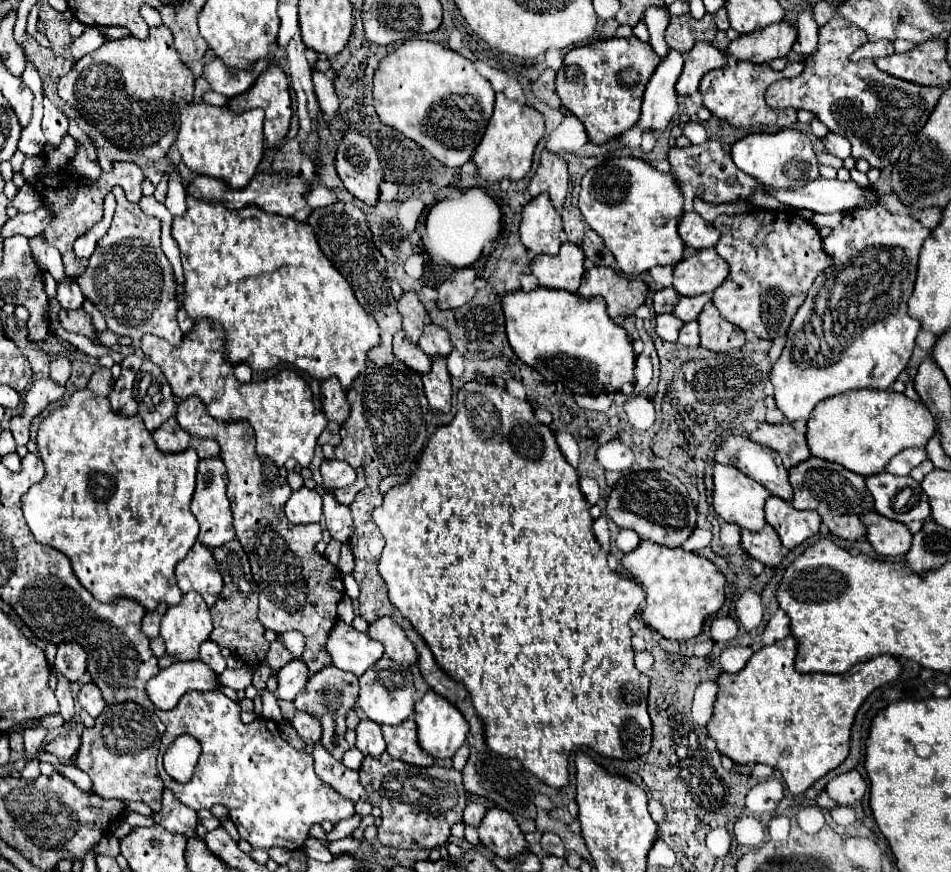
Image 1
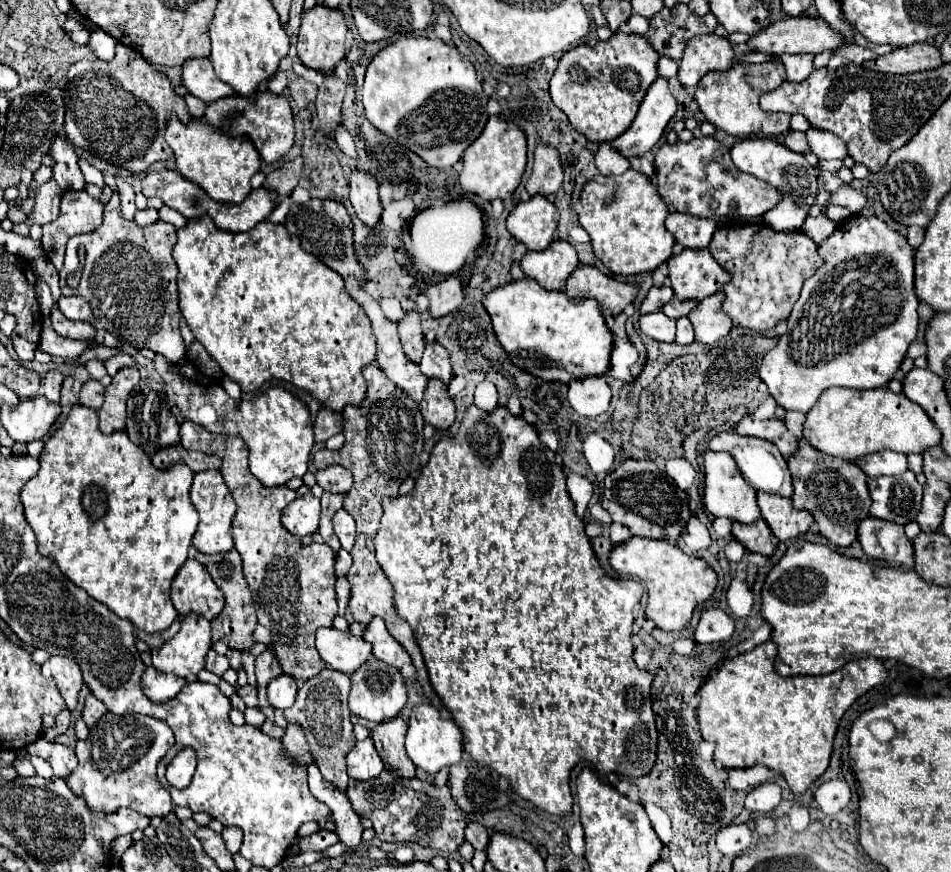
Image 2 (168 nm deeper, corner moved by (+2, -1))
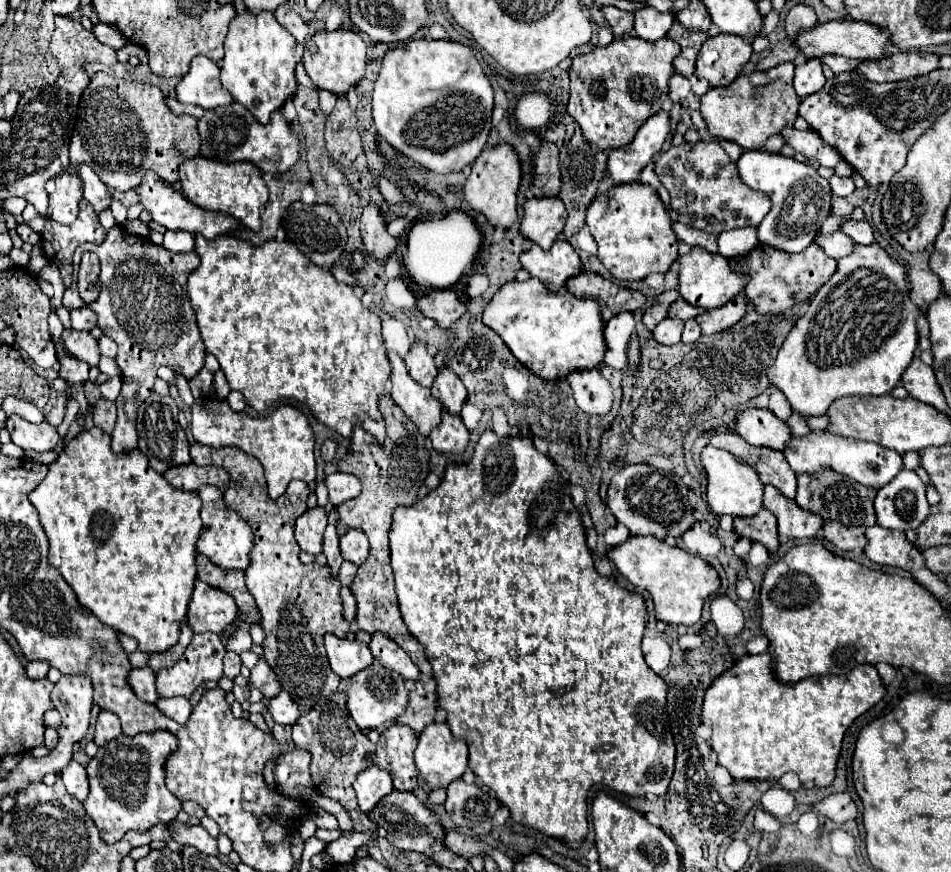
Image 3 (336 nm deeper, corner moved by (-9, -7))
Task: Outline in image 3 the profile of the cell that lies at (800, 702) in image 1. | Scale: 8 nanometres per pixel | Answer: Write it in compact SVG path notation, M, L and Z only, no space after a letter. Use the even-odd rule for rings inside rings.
M768 652L758 656L746 654L706 690L700 718L712 726L712 750L718 754L718 764L724 766L734 780L778 780L786 772L794 772L804 786L830 786L836 776L836 762L846 730L884 694L886 686L872 664L860 664L840 676L832 674L784 684L776 678Z

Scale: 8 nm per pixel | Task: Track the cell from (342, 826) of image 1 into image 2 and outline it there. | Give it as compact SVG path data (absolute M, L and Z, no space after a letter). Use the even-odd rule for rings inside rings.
M319 830L311 836L305 836L299 842L301 852L323 852L325 848L329 848L333 844L337 844L337 834L327 832L327 830Z

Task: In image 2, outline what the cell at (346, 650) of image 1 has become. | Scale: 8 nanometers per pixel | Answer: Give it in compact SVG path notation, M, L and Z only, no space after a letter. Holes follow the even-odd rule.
M335 628L317 630L317 650L329 668L343 674L351 674L371 656L371 646L361 636Z

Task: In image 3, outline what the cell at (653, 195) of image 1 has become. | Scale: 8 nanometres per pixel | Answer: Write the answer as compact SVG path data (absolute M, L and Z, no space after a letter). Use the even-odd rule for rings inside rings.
M630 182L630 184L612 186L602 198L596 198L590 204L586 212L586 224L598 244L600 262L618 280L644 280L652 272L668 272L672 262L678 258L678 238L672 230L672 220L668 216L668 210L660 200L658 192L648 184Z

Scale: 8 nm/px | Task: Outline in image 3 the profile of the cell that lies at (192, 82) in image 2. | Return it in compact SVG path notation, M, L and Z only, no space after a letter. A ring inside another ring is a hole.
M196 56L190 72L176 86L178 100L184 104L198 104L204 110L232 104L232 94L220 84L220 68L206 56Z

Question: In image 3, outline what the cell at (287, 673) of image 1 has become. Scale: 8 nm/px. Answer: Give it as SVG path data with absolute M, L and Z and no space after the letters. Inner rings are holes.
M280 692L278 696L274 696L272 700L270 700L270 704L268 704L268 710L270 710L270 714L272 714L272 718L274 718L274 722L278 722L278 724L294 724L298 718L300 718L300 706L292 700L292 696L288 694L288 692Z

